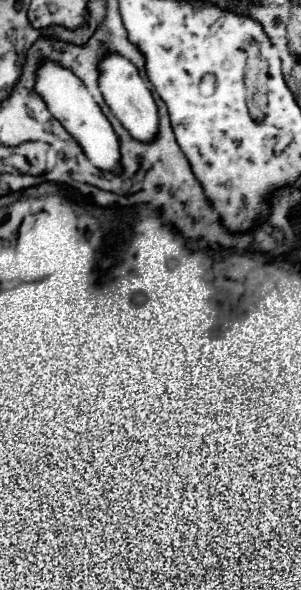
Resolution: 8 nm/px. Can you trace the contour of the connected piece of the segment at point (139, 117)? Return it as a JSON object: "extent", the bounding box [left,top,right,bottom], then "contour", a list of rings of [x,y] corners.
{"extent":[100,54,158,144],"contour":[[[110,54],[100,62],[100,90],[102,96],[106,100],[106,104],[110,106],[112,114],[122,122],[122,126],[132,134],[132,138],[148,144],[148,140],[156,140],[156,132],[158,132],[158,108],[154,104],[152,92],[148,90],[146,82],[140,78],[138,68],[122,58],[120,54]]]}

